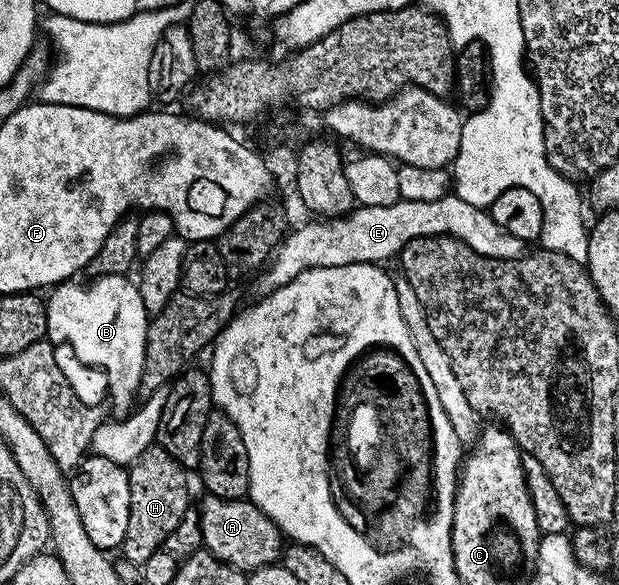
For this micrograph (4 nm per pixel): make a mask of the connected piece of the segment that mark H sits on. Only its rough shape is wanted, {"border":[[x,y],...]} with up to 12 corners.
{"border":[[157,442],[130,473],[120,552],[141,566],[191,511],[190,480]]}

